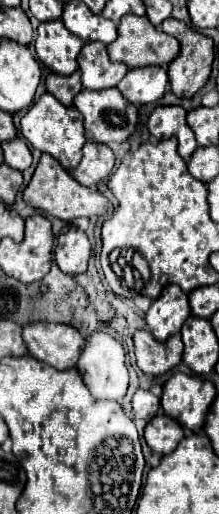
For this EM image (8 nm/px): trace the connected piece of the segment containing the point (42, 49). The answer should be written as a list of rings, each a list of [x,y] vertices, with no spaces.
[[[61,20],[43,22],[37,28],[37,56],[55,74],[71,74],[77,70],[77,56],[83,44],[85,42],[73,36]]]

